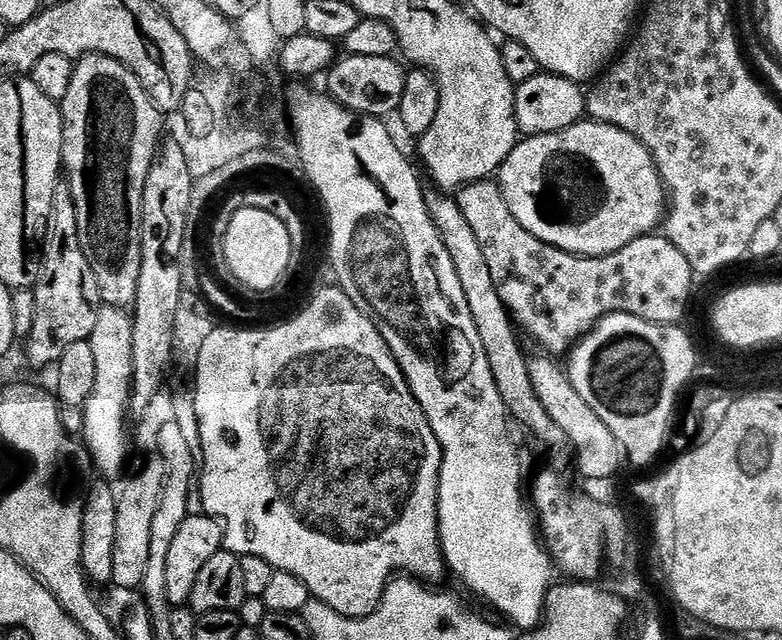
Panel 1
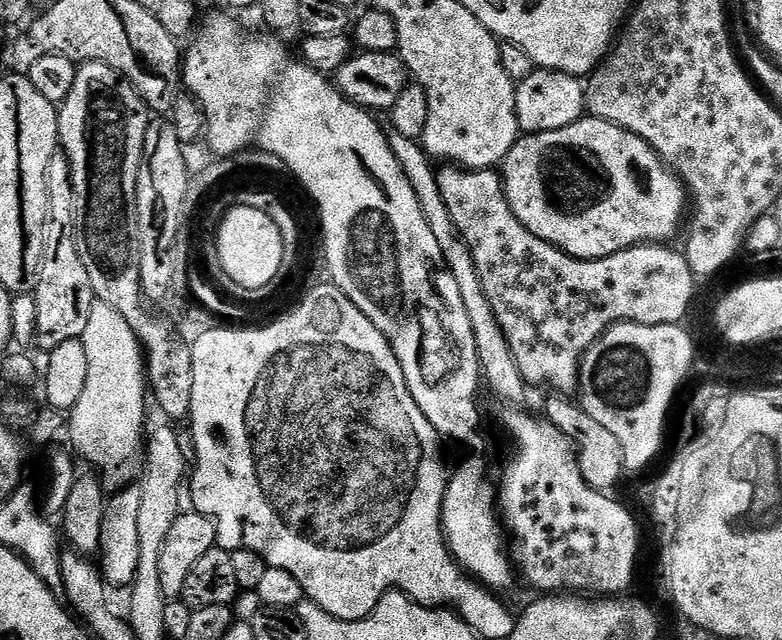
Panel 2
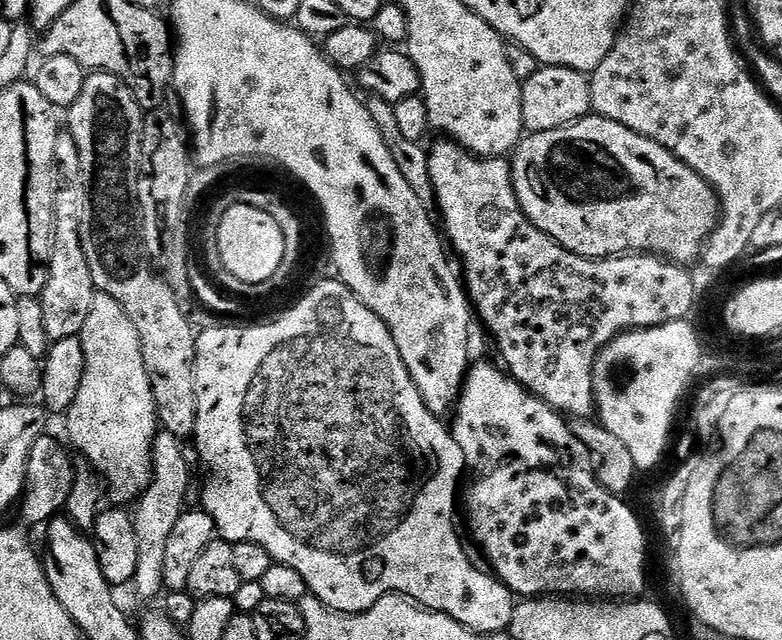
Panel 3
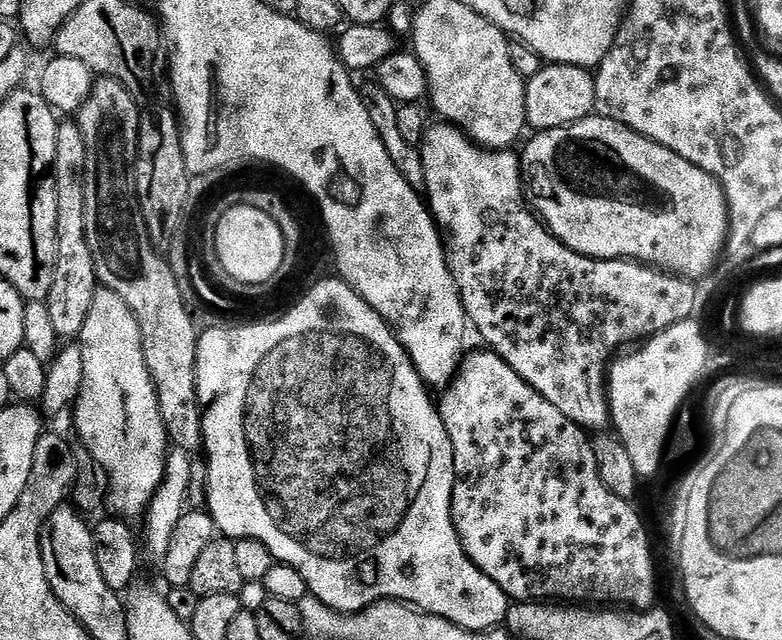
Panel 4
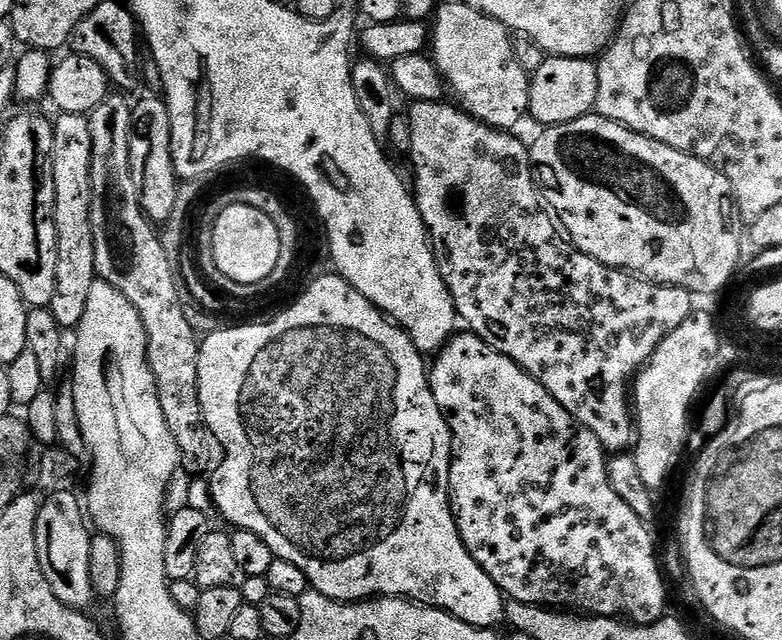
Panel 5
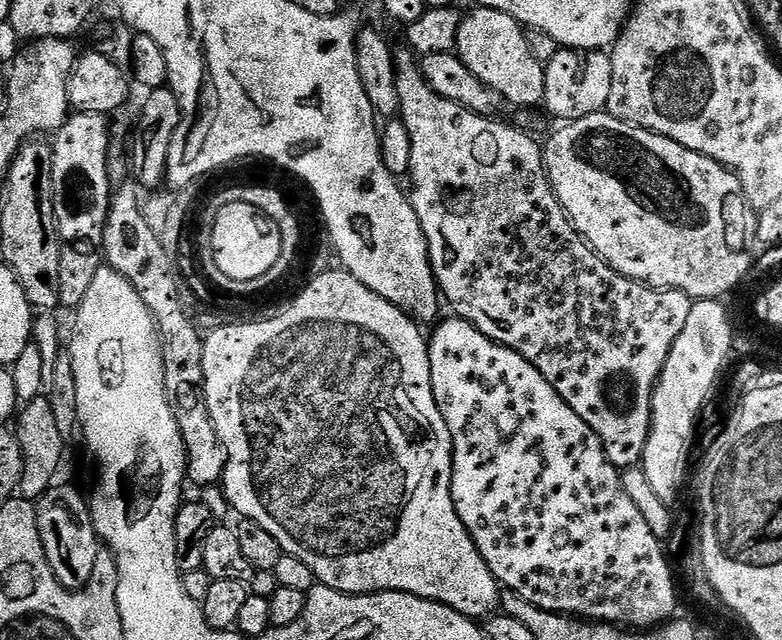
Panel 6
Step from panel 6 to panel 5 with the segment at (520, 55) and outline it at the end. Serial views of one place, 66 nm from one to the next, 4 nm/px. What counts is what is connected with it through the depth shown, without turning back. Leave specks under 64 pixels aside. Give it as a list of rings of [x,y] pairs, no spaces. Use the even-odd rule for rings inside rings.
[[[462,2],[441,3],[436,10],[434,23],[436,26],[434,24],[430,32],[430,56],[444,77],[447,87],[451,91],[452,88],[456,91],[457,98],[455,97],[455,99],[458,101],[459,107],[475,120],[481,120],[491,128],[515,129],[515,124],[523,116],[529,115],[531,83],[530,74],[520,65],[516,56],[514,36],[510,29],[502,22],[490,18],[485,12],[479,12],[477,8],[471,8]]]

